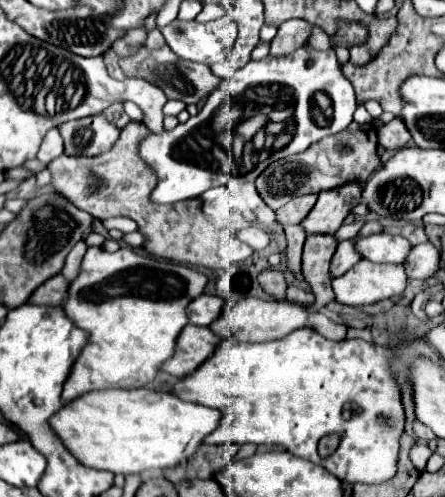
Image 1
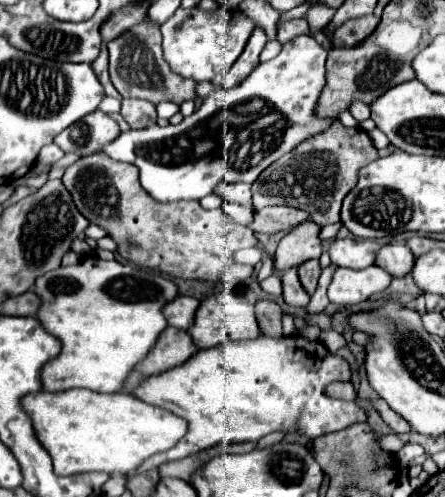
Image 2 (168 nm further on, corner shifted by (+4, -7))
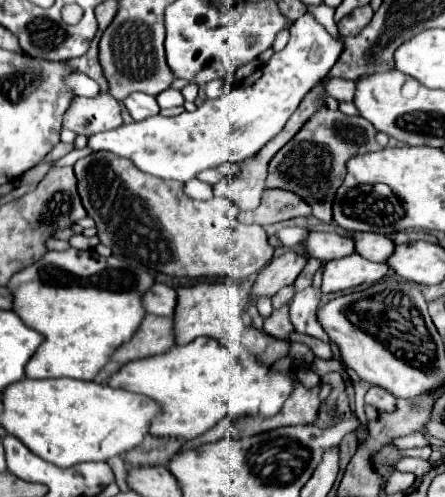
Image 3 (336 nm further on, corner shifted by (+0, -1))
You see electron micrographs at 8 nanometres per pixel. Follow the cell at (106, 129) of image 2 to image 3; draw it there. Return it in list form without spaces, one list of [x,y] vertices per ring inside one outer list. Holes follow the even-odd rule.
[[[103,92],[97,98],[77,96],[63,118],[63,126],[67,130],[73,130],[75,134],[83,136],[91,136],[103,130],[113,130],[119,128],[121,124],[123,120],[119,102],[111,94]]]

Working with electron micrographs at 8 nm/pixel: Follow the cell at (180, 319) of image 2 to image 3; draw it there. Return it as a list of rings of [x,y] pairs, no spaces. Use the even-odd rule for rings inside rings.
[[[155,284],[147,292],[147,298],[143,298],[143,304],[147,306],[149,314],[173,316],[177,308],[177,290],[167,284]]]

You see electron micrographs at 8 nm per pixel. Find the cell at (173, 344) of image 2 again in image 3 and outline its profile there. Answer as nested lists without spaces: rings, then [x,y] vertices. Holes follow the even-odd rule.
[[[147,314],[143,326],[139,326],[139,334],[135,334],[135,338],[131,338],[131,342],[127,342],[127,346],[123,346],[123,350],[119,350],[113,360],[133,362],[155,354],[165,354],[175,346],[173,332],[173,318]]]

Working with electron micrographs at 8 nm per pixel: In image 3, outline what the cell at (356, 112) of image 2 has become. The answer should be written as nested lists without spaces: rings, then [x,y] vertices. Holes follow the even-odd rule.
[[[329,80],[327,84],[327,94],[333,96],[339,102],[353,102],[355,98],[355,82],[347,82],[347,80]]]

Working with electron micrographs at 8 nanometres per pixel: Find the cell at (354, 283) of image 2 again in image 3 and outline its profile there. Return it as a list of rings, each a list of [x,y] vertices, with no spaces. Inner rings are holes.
[[[351,254],[349,258],[341,260],[331,260],[325,264],[321,290],[329,294],[349,290],[361,284],[373,284],[381,280],[387,274],[387,270],[389,270],[387,264],[371,262],[359,254]]]

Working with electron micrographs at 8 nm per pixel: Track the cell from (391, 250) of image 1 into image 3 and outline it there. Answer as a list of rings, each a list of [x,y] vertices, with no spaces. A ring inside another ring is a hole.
[[[309,232],[305,240],[305,248],[309,256],[315,256],[323,262],[355,254],[353,238],[343,234],[331,234],[331,232]]]

